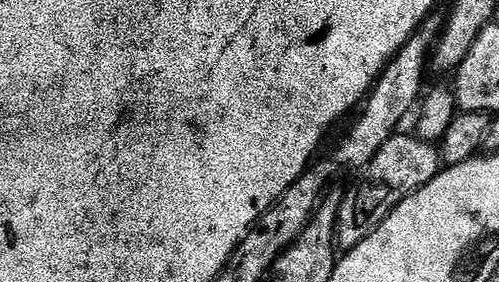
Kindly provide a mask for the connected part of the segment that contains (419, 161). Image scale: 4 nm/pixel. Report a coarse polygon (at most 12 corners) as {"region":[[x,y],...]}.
{"region":[[399,132],[338,204],[345,252],[438,175],[439,147]]}

